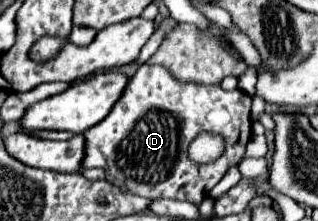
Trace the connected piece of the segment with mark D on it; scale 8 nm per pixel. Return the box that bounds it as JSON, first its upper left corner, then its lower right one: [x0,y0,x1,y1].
[83,64,253,204]

